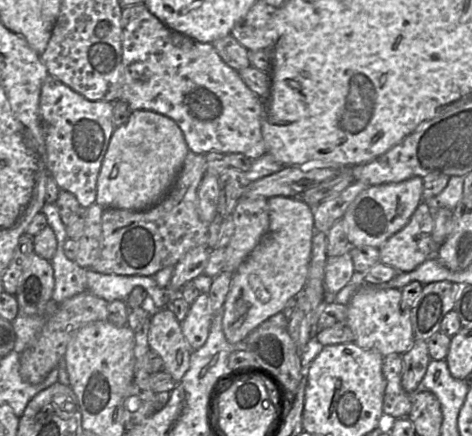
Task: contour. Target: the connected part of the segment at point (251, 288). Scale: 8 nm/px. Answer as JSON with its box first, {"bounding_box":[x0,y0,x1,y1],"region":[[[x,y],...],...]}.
{"bounding_box":[222,196,315,344],"region":[[[276,196],[267,201],[269,228],[257,246],[234,272],[223,304],[222,327],[227,341],[231,344],[241,343],[250,332],[273,315],[281,312],[287,302],[300,294],[305,287],[315,231],[313,208],[300,197]]]}

